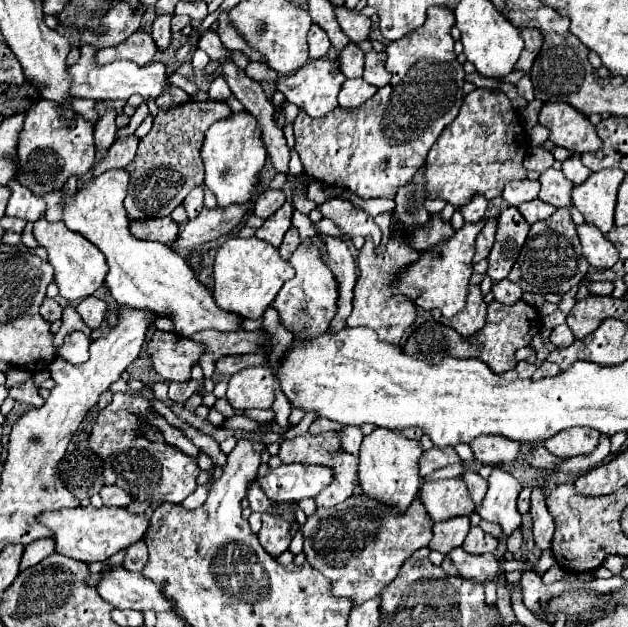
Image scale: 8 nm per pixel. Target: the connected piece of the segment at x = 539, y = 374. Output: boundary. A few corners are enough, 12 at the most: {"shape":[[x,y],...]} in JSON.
{"shape":[[543,362],[531,380],[557,376],[561,370],[557,364]]}

